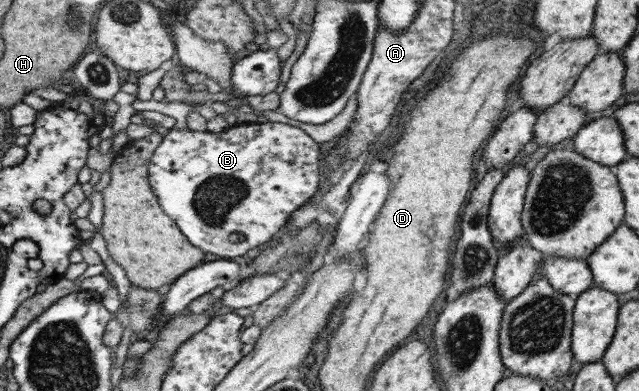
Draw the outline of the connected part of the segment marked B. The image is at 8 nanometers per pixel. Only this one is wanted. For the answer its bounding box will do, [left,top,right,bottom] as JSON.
[148,122,319,258]

